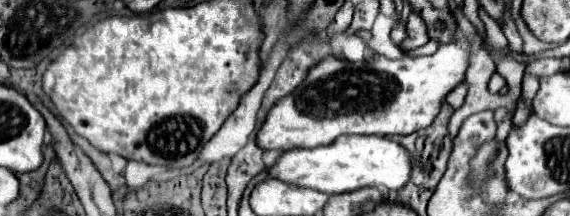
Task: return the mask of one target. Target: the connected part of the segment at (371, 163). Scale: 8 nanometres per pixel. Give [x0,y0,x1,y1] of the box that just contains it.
[270,136,410,194]

